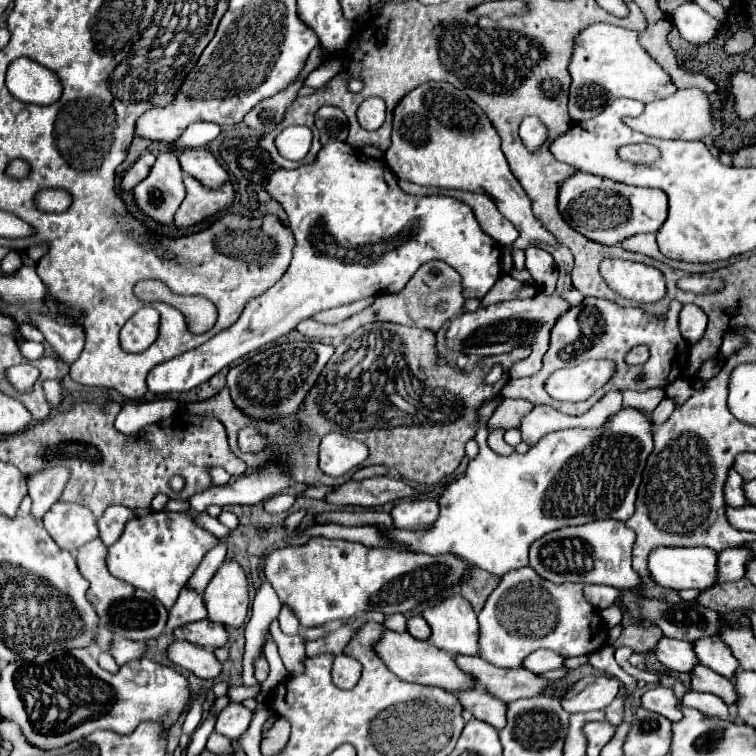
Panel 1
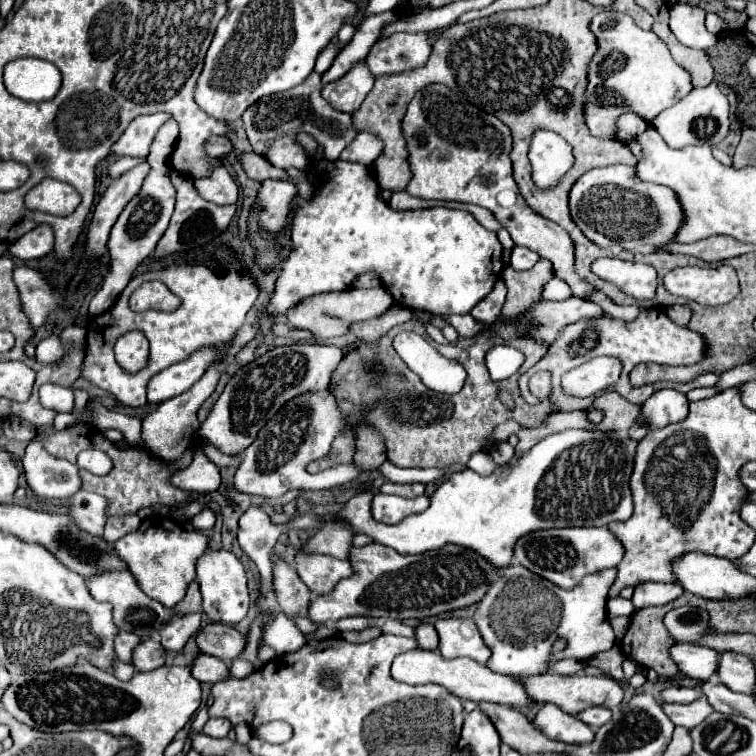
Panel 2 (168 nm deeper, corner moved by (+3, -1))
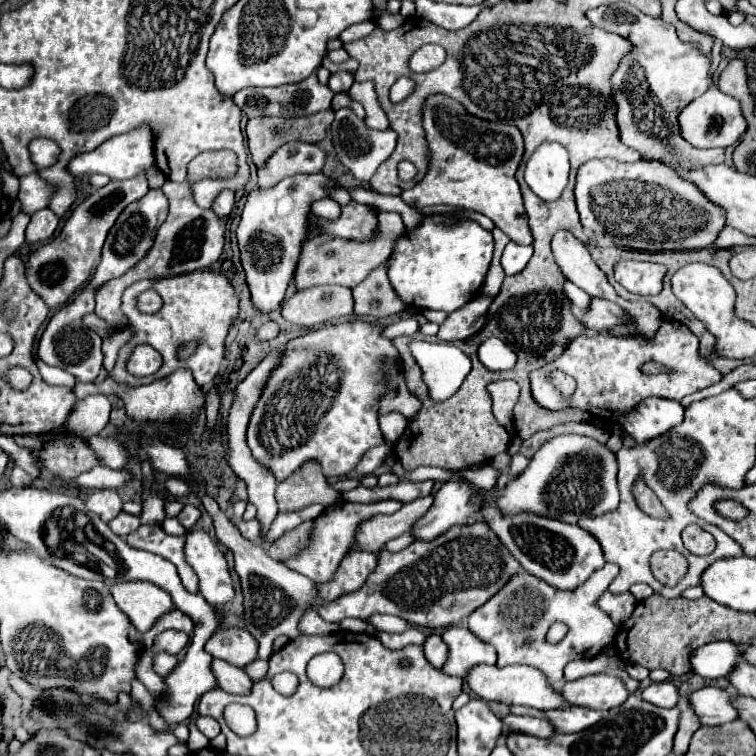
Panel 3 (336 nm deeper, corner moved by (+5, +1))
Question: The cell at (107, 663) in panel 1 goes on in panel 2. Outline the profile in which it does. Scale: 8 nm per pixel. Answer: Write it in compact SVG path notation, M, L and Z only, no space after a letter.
M116 659L116 663L112 663L112 673L122 679L122 681L128 681L132 675L134 675L134 667L130 663L122 663Z

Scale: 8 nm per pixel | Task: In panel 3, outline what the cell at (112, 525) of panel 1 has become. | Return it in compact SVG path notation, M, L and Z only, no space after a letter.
M120 513L116 519L112 519L110 523L110 529L116 533L116 535L120 535L120 537L126 537L128 533L132 533L132 531L136 531L138 527L140 527L140 519L136 517L136 515L128 515L128 513Z

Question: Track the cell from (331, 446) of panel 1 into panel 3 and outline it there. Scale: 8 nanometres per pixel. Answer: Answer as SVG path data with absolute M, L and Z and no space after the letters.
M356 319L338 325L324 325L318 331L310 331L308 335L284 345L282 361L278 361L278 369L270 373L270 381L266 383L258 405L252 409L246 431L246 443L252 455L274 471L276 481L288 479L306 461L316 461L322 467L324 477L348 475L368 449L386 443L378 427L378 399L384 395L384 359L398 357L398 351L392 339L382 335L382 329L382 325Z

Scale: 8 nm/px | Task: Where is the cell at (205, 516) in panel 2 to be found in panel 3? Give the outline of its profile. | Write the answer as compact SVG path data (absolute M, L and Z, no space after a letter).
M184 505L184 509L178 513L176 519L182 523L184 529L192 529L194 523L198 521L198 517L200 517L200 511L194 505Z

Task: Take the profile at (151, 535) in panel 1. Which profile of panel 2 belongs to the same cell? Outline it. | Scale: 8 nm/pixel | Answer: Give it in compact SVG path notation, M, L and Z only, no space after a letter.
M150 515L140 527L116 543L112 543L116 555L124 559L128 571L134 575L142 591L160 601L166 609L172 609L186 595L188 583L196 577L196 561L208 551L208 537L202 531L188 531L180 521L170 515Z

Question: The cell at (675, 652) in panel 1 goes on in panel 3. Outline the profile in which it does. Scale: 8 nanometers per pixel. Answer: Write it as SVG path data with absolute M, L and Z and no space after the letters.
M714 641L698 647L692 653L692 667L694 673L708 679L726 677L736 667L740 655L742 655L740 645L730 641Z

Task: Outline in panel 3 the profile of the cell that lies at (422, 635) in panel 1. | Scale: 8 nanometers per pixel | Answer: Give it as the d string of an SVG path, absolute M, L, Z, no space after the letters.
M430 635L424 643L424 653L426 653L426 659L432 667L436 669L442 669L442 665L446 663L446 653L448 653L448 647L446 643L442 641L440 635Z

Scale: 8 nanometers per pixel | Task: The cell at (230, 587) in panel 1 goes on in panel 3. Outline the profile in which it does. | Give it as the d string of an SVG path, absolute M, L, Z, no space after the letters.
M204 529L186 531L184 557L196 571L200 579L200 593L210 605L222 607L234 597L232 579L228 573L224 553L220 551L218 543L208 537Z

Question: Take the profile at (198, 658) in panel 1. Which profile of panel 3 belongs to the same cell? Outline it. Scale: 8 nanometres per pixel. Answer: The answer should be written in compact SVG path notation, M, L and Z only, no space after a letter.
M214 659L212 661L212 671L216 675L216 681L218 681L220 689L224 689L228 693L234 693L234 695L246 695L246 693L250 693L252 679L244 673L244 669L234 667L234 665L226 663L226 661Z

